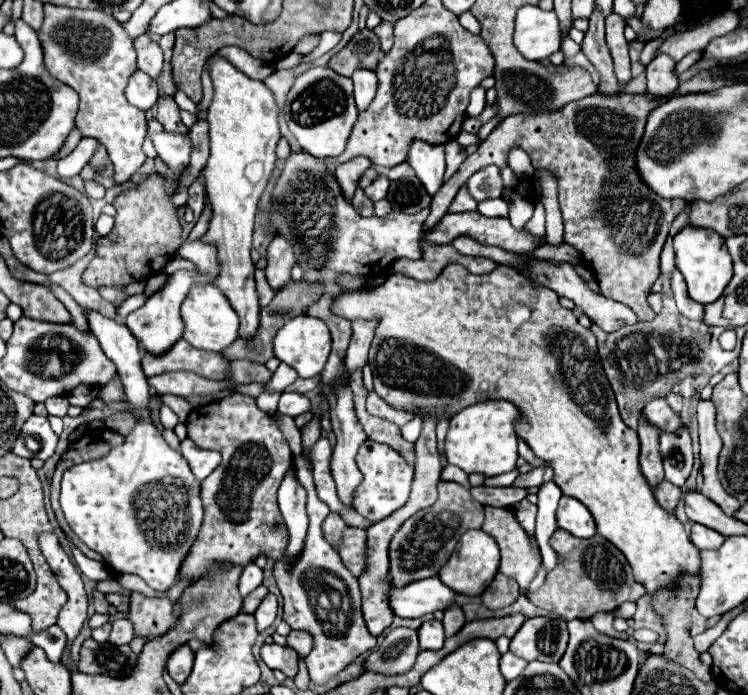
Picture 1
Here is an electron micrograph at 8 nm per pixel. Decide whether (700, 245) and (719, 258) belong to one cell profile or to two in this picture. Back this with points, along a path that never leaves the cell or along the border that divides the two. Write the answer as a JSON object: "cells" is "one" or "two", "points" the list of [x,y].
{"cells":"one","points":[[707,253]]}

